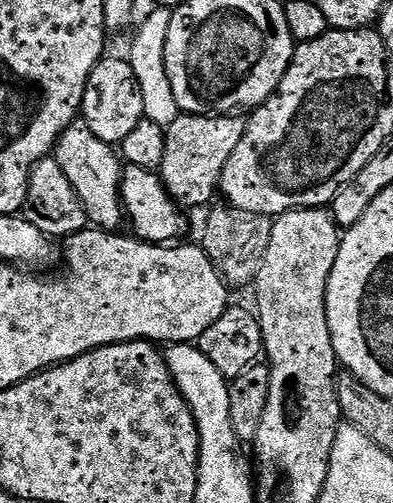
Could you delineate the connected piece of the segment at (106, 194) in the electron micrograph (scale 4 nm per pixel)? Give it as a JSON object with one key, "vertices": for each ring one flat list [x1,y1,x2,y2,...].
{"vertices":[[75,122,64,130,52,156,58,161,60,170,64,170,64,174,72,182,86,211,87,221,103,232,118,232,121,224,124,224,124,164,119,153,95,136,85,122]]}

